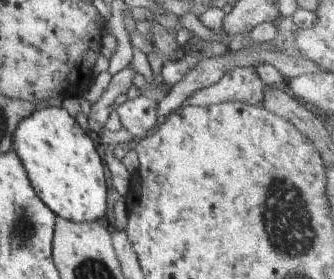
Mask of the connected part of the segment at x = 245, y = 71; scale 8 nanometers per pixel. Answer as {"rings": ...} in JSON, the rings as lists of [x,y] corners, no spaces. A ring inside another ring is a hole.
{"rings":[[[236,67],[225,71],[227,74],[218,83],[194,92],[185,104],[209,107],[225,102],[241,102],[247,105],[262,102],[265,85],[255,68]]]}

